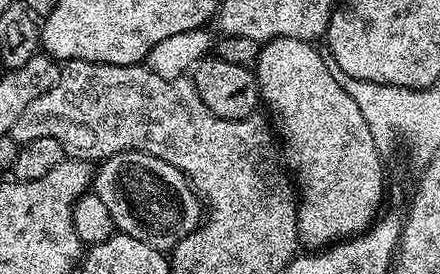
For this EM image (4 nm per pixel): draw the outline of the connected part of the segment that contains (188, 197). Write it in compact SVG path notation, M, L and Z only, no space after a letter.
M119 152L103 161L94 172L94 191L102 198L106 210L110 210L113 225L123 235L138 238L138 242L146 242L162 253L175 248L179 240L196 231L202 223L202 201L184 172L145 152Z

